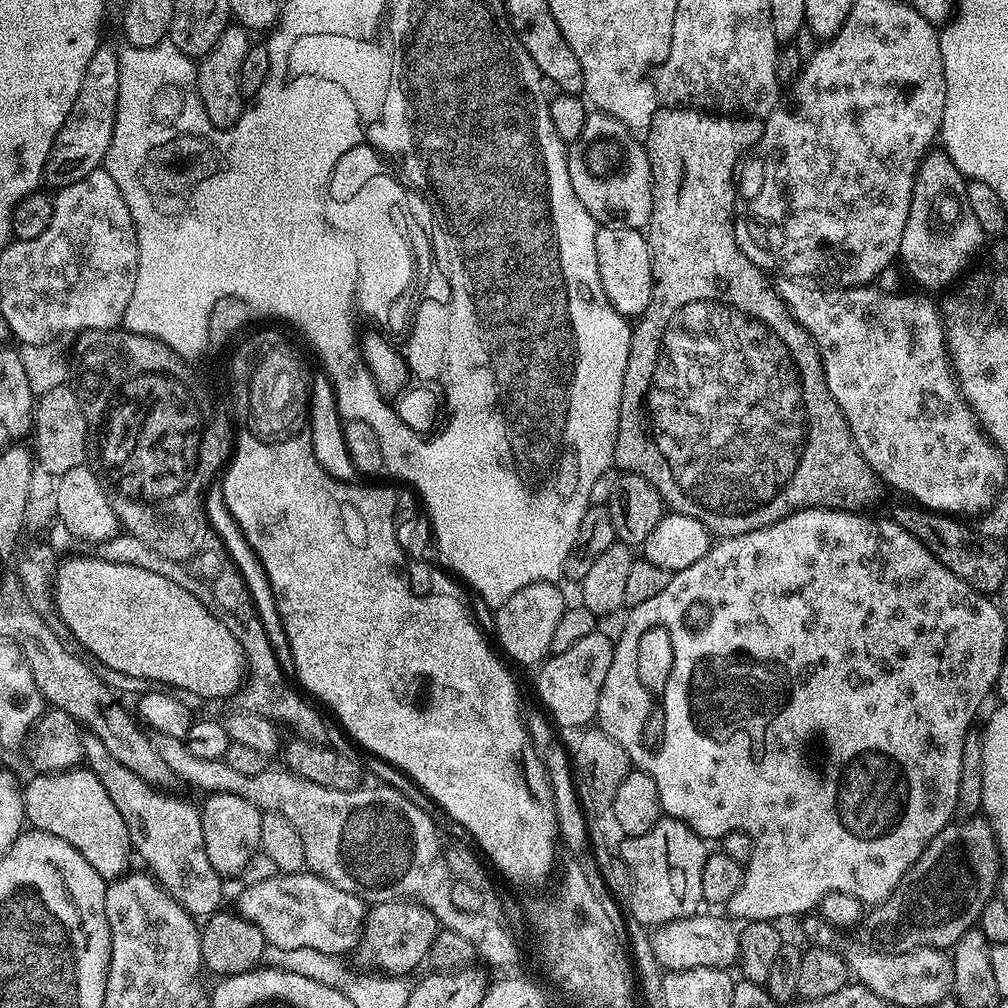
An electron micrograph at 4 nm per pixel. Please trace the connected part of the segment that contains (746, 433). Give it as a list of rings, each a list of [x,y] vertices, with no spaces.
[[[675,106],[657,107],[646,133],[648,161],[652,171],[652,213],[646,229],[648,249],[652,252],[652,297],[650,306],[646,306],[643,316],[635,321],[632,329],[630,354],[622,386],[614,464],[621,473],[649,480],[671,511],[698,518],[698,522],[702,522],[702,526],[706,526],[709,533],[716,538],[737,536],[765,528],[804,508],[868,510],[879,498],[880,488],[882,489],[880,477],[858,450],[850,426],[838,402],[834,402],[830,386],[826,386],[824,364],[811,334],[794,319],[764,269],[750,262],[750,258],[742,254],[736,241],[734,217],[738,212],[736,179],[738,165],[741,163],[740,155],[747,148],[755,149],[763,133],[764,120],[760,118],[737,118],[732,114],[709,114],[695,108]]]

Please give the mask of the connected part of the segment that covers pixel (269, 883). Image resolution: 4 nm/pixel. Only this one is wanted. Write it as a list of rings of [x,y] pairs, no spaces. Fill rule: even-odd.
[[[307,870],[278,874],[274,878],[266,878],[266,882],[247,885],[240,896],[239,915],[262,930],[265,941],[271,947],[294,950],[297,946],[310,946],[310,950],[322,950],[322,954],[343,957],[352,947],[362,940],[362,929],[366,915],[365,901],[354,894],[346,894],[346,890],[338,890],[330,882]]]

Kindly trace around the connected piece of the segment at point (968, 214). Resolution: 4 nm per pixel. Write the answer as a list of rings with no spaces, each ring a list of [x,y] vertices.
[[[929,151],[916,169],[910,214],[906,230],[902,230],[899,259],[904,260],[905,270],[924,288],[951,285],[985,240],[982,226],[978,226],[978,218],[970,210],[970,198],[966,198],[965,176],[956,169],[947,152]]]

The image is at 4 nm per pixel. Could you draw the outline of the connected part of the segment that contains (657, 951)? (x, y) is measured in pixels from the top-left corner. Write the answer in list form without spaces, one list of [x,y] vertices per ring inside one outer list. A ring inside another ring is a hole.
[[[697,914],[681,920],[671,920],[668,924],[659,925],[651,933],[654,957],[664,970],[669,972],[681,972],[695,968],[728,970],[737,963],[740,954],[740,932],[738,928],[735,928],[737,925],[724,914],[721,916],[704,915]]]

